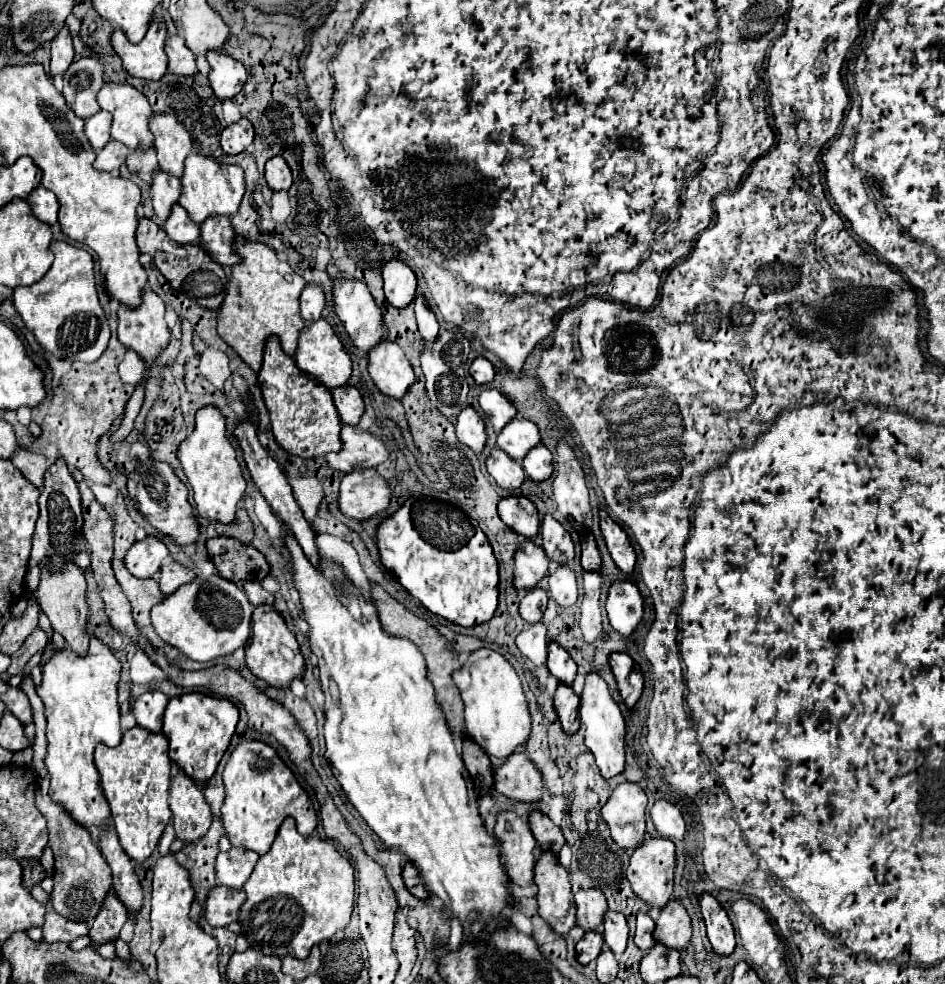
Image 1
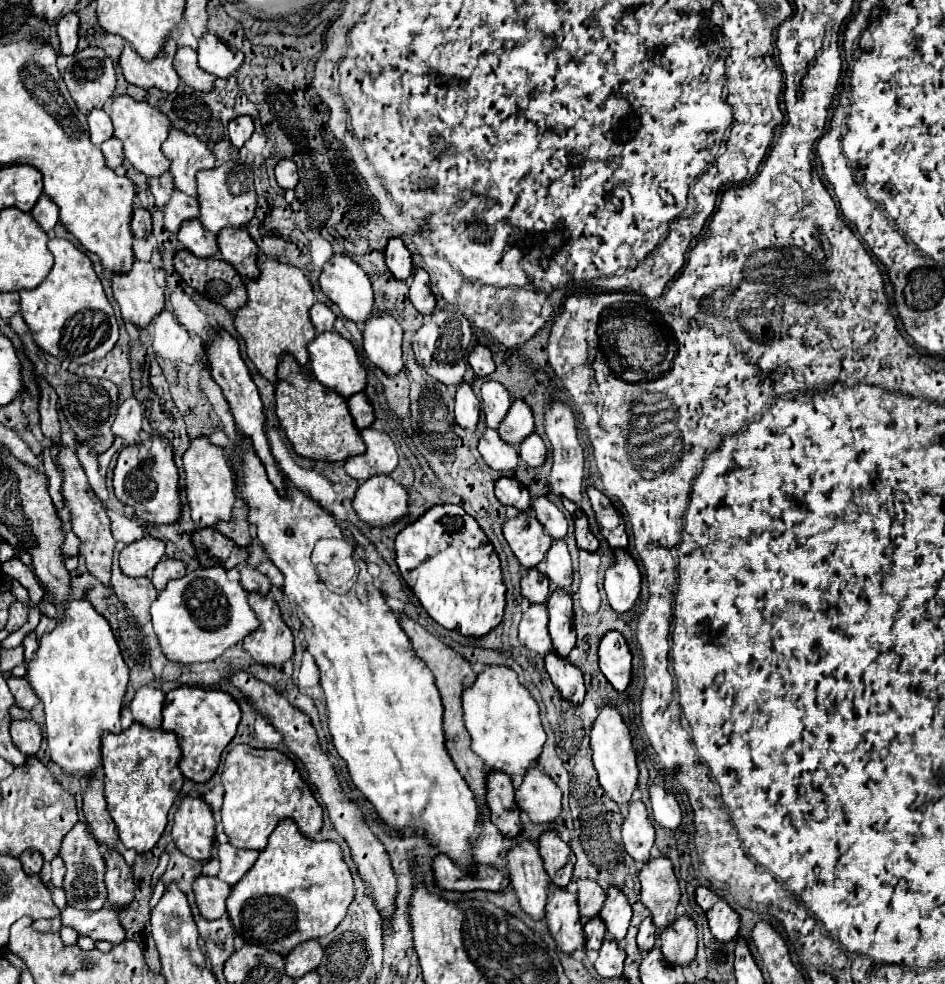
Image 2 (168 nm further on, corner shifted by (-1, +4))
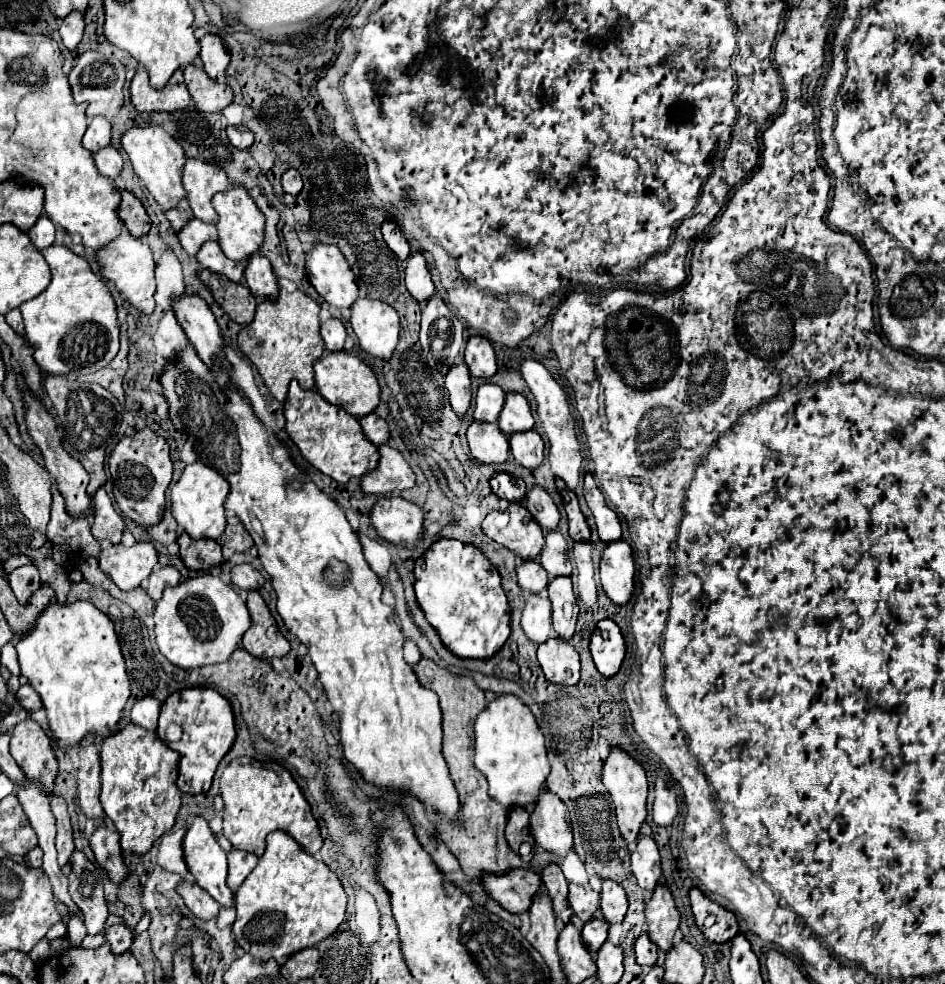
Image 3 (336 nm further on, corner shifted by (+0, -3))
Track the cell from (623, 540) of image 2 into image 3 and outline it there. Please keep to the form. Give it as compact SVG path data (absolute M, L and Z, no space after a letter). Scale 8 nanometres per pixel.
M591 473L584 476L584 496L589 509L591 510L597 531L601 541L605 543L613 543L617 539L621 539L621 525L619 525L619 517L615 515L615 511L611 511L605 503L603 493L597 487L595 479Z

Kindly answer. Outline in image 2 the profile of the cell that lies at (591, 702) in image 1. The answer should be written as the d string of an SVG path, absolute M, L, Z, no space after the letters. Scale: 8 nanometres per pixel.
M602 706L598 712L598 718L594 720L590 728L590 748L594 752L594 766L598 770L600 786L606 790L608 796L620 806L626 808L630 802L630 796L636 788L636 778L638 778L638 766L636 766L636 754L632 750L632 738L628 732L628 726L624 724L620 712L616 706Z

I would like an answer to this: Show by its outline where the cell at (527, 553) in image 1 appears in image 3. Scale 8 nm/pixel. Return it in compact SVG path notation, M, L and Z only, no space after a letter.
M511 503L505 513L491 511L483 519L481 529L489 539L523 559L535 559L545 543L541 525L533 519L533 515L529 515L523 503Z

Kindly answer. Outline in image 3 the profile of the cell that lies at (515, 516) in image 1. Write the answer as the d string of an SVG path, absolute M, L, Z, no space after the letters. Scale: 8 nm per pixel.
M495 473L489 483L497 497L509 499L511 503L519 503L525 497L525 481L513 477L509 473Z

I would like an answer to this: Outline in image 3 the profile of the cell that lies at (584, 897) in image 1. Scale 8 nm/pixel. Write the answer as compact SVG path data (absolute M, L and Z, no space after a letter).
M569 883L569 905L583 923L587 923L595 911L599 909L599 893L595 893L589 885L575 885Z

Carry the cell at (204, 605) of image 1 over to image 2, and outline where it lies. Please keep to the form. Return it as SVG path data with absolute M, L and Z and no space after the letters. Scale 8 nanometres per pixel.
M198 568L184 578L170 580L152 602L152 624L162 652L176 662L210 662L230 646L242 642L258 628L258 620L248 606L248 594L240 582L232 582L224 568Z

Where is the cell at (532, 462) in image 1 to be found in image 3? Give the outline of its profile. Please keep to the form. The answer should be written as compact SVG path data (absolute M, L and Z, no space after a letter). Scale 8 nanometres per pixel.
M533 429L509 435L509 447L511 447L511 453L513 453L515 461L519 465L523 465L523 467L535 469L543 461L545 443L543 443L541 435L537 431L533 431Z

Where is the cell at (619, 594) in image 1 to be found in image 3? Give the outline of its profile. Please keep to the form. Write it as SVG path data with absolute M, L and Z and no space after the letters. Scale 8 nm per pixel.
M625 541L609 543L601 555L601 583L609 599L617 605L625 605L633 593L633 555L631 547Z

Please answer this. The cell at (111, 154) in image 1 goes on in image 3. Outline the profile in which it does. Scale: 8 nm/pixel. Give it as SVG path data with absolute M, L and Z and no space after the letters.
M109 145L95 153L95 165L101 175L105 175L109 179L117 179L117 175L121 173L121 167L123 167L123 159L121 159L121 153Z

